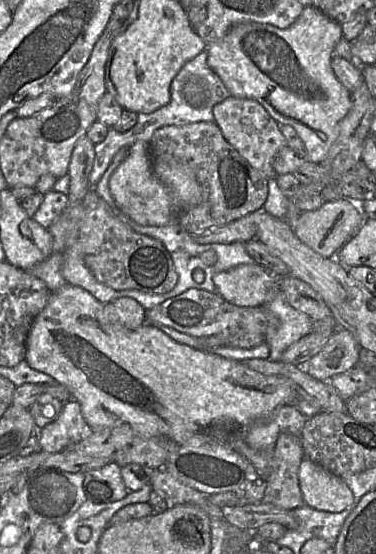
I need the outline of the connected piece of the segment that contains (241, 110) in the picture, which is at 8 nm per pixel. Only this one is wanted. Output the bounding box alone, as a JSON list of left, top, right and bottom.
[213,96,287,178]

